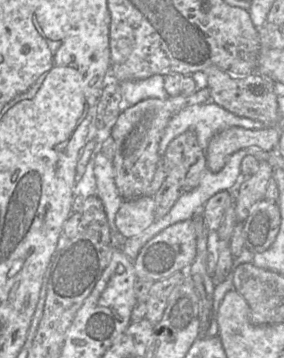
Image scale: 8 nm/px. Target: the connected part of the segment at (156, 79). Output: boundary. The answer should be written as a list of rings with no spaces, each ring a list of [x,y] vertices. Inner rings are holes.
[[[153,75],[142,80],[131,80],[118,82],[122,99],[125,99],[130,106],[149,99],[167,99],[170,96],[164,89],[164,76]]]

